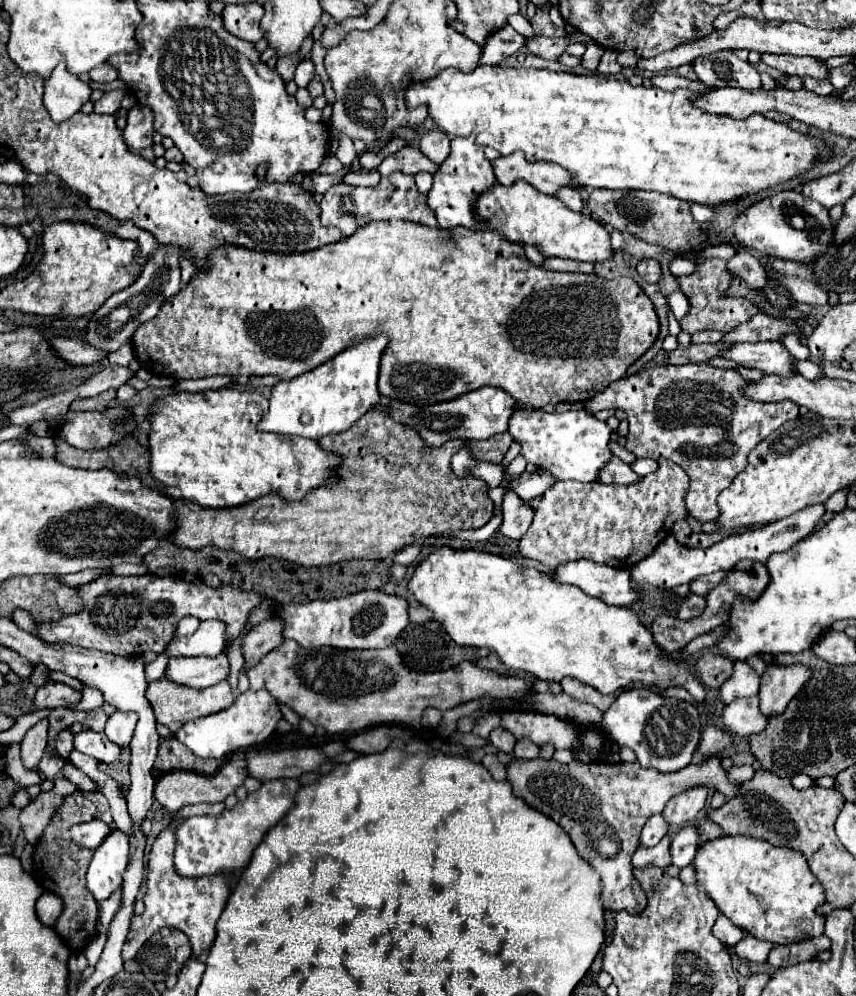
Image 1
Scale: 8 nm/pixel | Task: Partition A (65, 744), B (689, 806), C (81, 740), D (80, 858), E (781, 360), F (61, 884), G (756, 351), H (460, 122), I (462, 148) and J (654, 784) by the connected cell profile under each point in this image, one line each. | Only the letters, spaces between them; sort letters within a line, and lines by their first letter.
A
B
C
D F
E G
H
I
J

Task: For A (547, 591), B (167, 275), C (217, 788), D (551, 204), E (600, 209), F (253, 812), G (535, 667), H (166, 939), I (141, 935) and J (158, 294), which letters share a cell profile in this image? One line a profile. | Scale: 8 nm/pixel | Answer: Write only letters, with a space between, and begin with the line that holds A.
A G
B J
C
D
E
F
H
I

